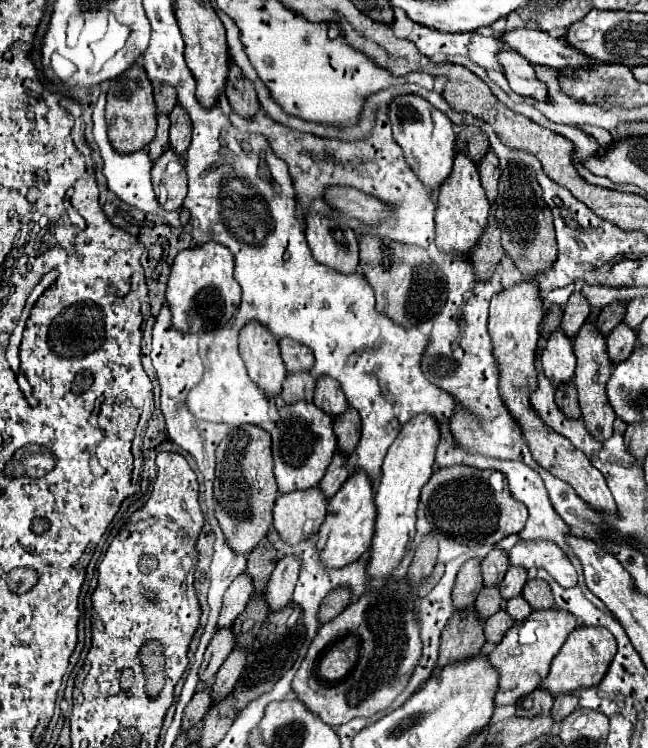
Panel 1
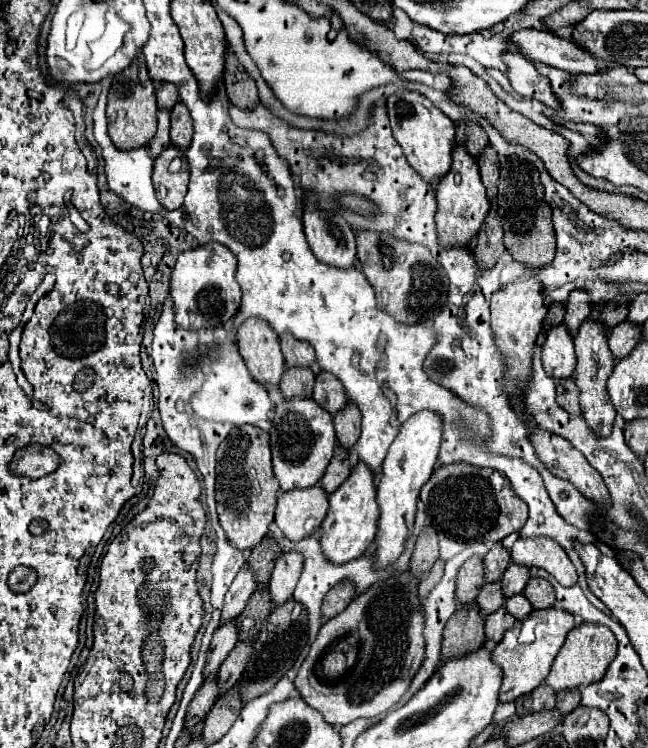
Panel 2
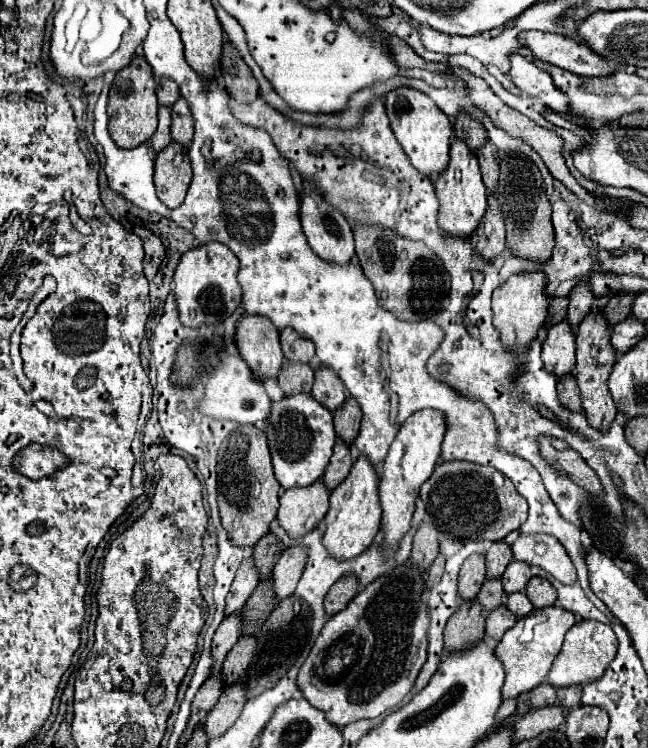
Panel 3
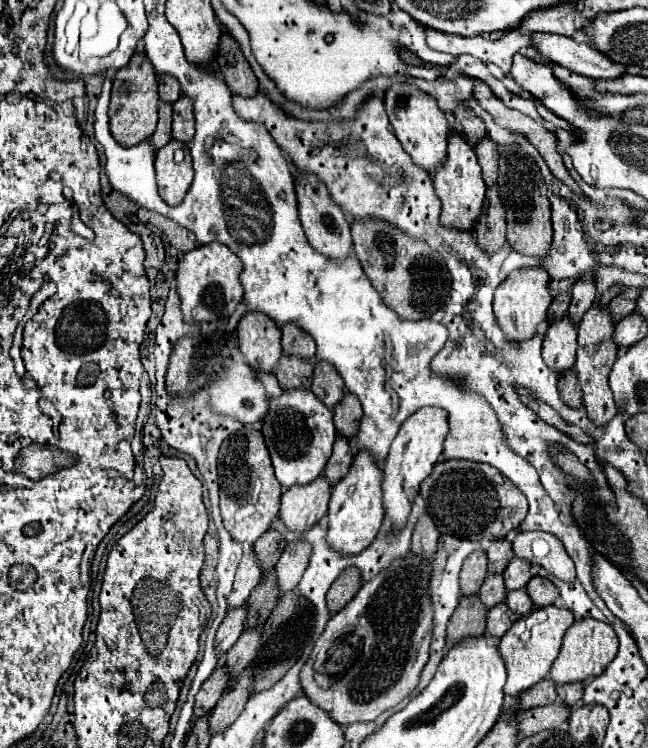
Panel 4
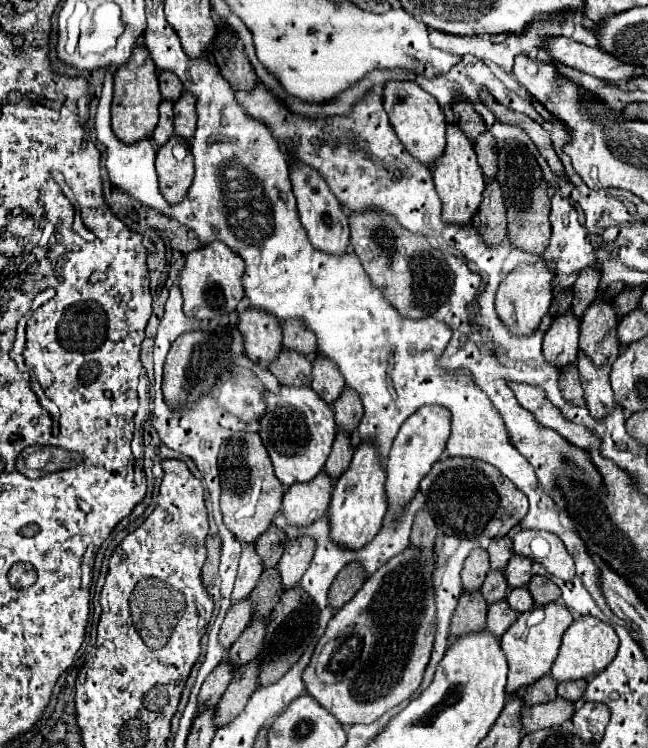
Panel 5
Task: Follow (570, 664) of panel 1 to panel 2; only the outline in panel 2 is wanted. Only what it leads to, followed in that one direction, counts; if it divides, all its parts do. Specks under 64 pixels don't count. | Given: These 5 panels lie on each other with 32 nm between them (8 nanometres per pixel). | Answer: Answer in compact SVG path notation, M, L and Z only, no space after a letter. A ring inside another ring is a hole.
M588 622L574 626L568 632L566 642L560 648L560 652L550 668L546 684L552 686L554 690L568 690L568 688L582 688L592 682L598 682L604 676L610 662L614 660L616 648L618 648L618 642L610 628L606 628L602 624L588 624Z

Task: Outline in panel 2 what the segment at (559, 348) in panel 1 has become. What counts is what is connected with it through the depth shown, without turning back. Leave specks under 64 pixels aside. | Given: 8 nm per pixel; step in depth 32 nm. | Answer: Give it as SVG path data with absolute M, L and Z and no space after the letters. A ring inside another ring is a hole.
M558 324L548 330L548 338L542 346L542 364L546 374L556 380L572 376L576 368L574 336L564 324Z

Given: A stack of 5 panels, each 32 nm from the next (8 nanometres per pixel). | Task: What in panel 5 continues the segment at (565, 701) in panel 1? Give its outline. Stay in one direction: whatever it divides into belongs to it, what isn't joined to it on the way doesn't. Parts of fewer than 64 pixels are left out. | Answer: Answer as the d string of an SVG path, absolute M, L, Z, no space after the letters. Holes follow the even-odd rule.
M568 680L568 682L558 684L558 696L572 700L572 702L580 700L584 690L586 690L586 680Z

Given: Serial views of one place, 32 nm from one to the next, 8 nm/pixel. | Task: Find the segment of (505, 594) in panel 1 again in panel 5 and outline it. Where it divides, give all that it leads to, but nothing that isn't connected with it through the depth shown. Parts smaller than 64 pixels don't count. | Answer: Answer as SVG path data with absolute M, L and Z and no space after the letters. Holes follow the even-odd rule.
M512 556L512 560L506 566L506 580L510 588L518 588L518 586L526 586L528 580L532 578L532 560L524 558L524 556Z

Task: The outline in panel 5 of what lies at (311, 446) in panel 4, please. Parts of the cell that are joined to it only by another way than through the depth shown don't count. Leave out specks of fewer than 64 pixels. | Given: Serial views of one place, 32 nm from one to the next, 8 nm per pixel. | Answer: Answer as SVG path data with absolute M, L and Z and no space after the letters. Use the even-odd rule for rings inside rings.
M280 386L276 394L264 392L266 410L260 416L260 438L268 450L268 456L274 464L274 474L284 486L292 486L296 482L308 482L306 478L314 478L326 464L330 454L336 422L332 408L320 400L320 396L310 386Z

